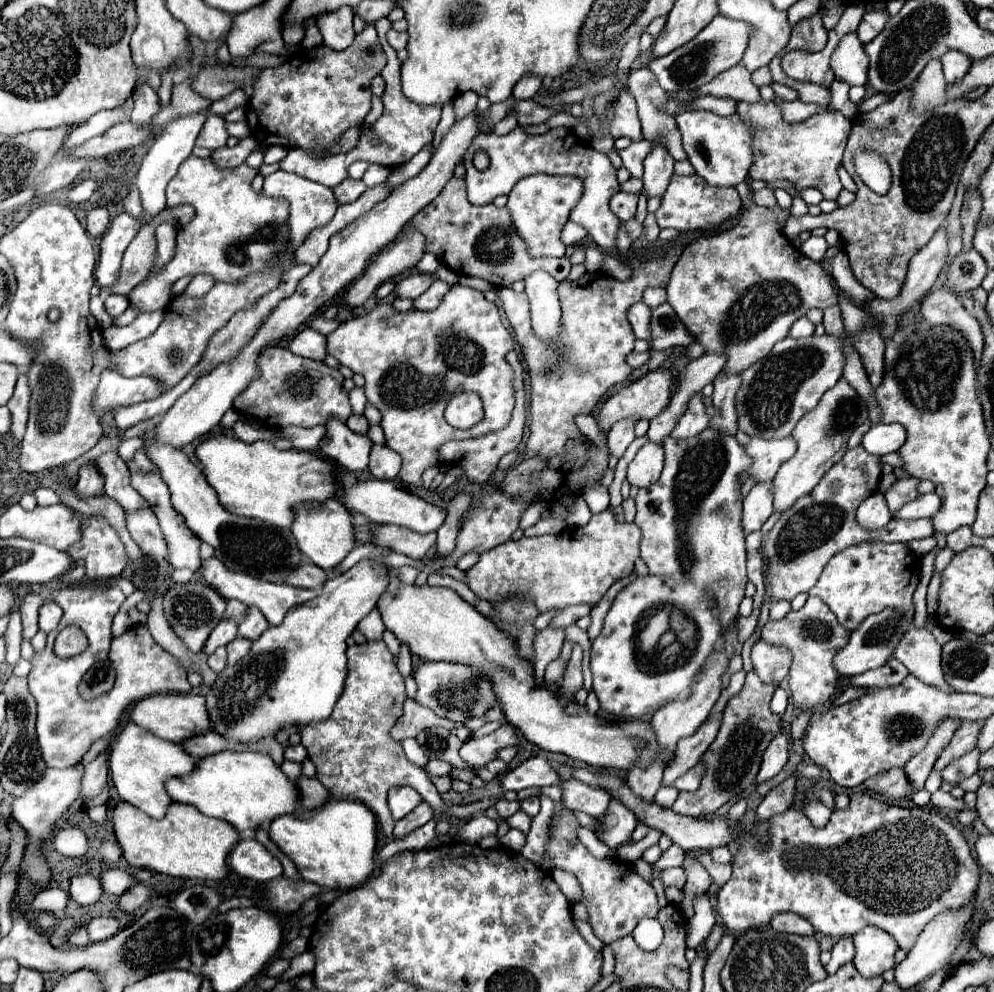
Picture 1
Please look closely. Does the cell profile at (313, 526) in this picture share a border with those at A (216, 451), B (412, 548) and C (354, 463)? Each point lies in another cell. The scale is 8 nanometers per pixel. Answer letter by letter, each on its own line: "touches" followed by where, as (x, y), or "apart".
A: touches (308, 501)
B: touches (354, 536)
C: apart

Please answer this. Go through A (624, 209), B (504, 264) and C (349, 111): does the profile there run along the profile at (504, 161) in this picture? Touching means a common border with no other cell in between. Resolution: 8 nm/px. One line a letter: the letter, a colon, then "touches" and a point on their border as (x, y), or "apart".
A: touches (610, 209)
B: touches (469, 200)
C: apart

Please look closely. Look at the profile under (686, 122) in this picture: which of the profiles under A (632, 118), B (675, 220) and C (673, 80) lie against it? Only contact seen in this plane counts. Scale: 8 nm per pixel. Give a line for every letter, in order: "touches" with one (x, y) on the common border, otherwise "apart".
A: apart
B: touches (711, 184)
C: apart

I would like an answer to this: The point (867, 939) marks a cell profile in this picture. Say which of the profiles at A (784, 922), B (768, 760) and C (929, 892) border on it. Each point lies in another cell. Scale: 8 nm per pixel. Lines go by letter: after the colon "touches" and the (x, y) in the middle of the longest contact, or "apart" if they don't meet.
A: apart
B: apart
C: touches (881, 929)

